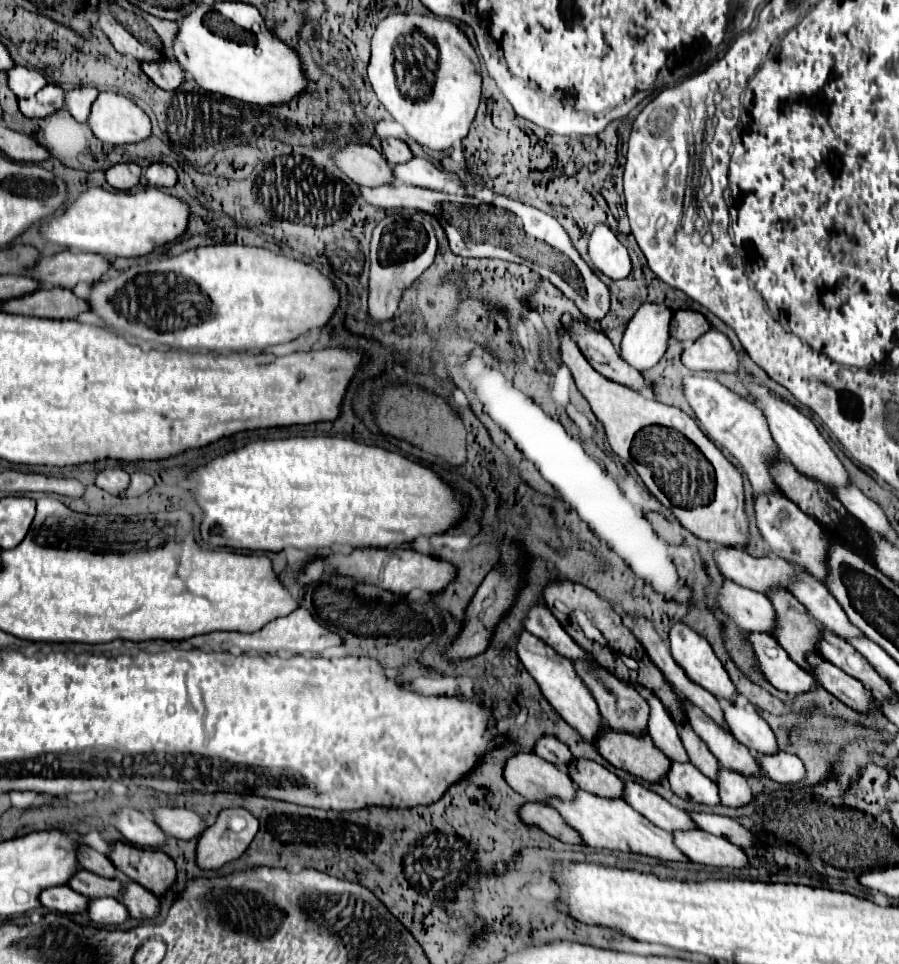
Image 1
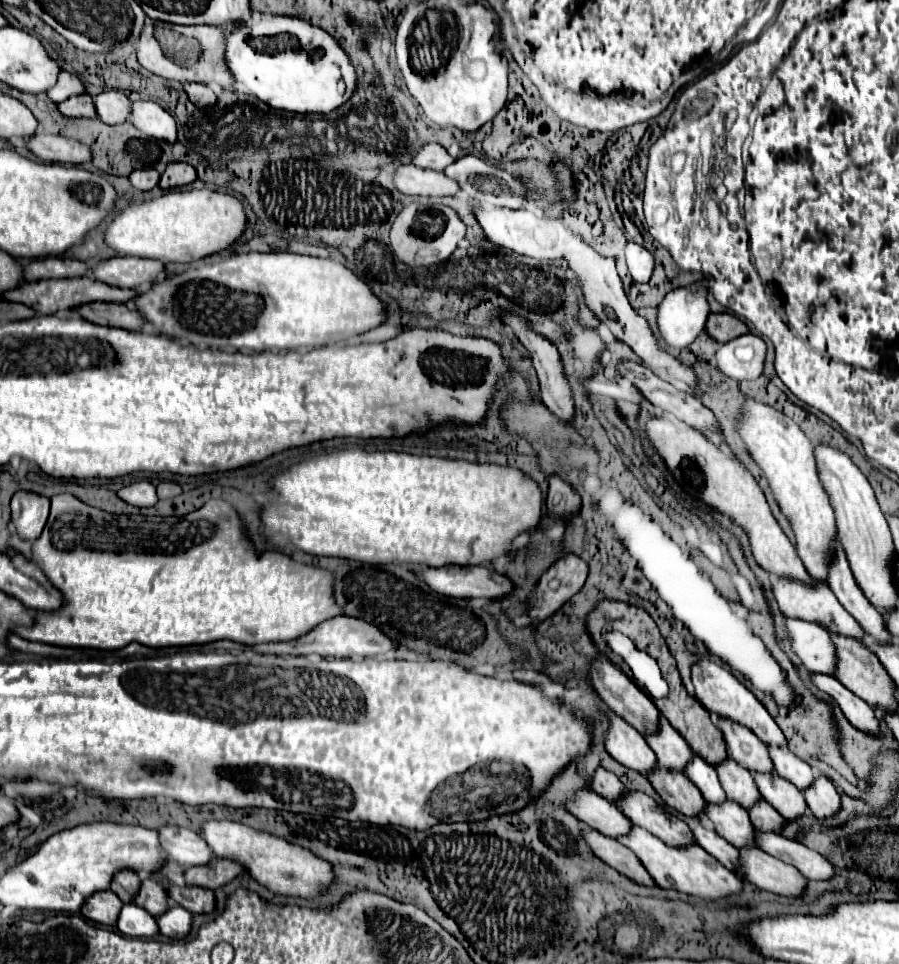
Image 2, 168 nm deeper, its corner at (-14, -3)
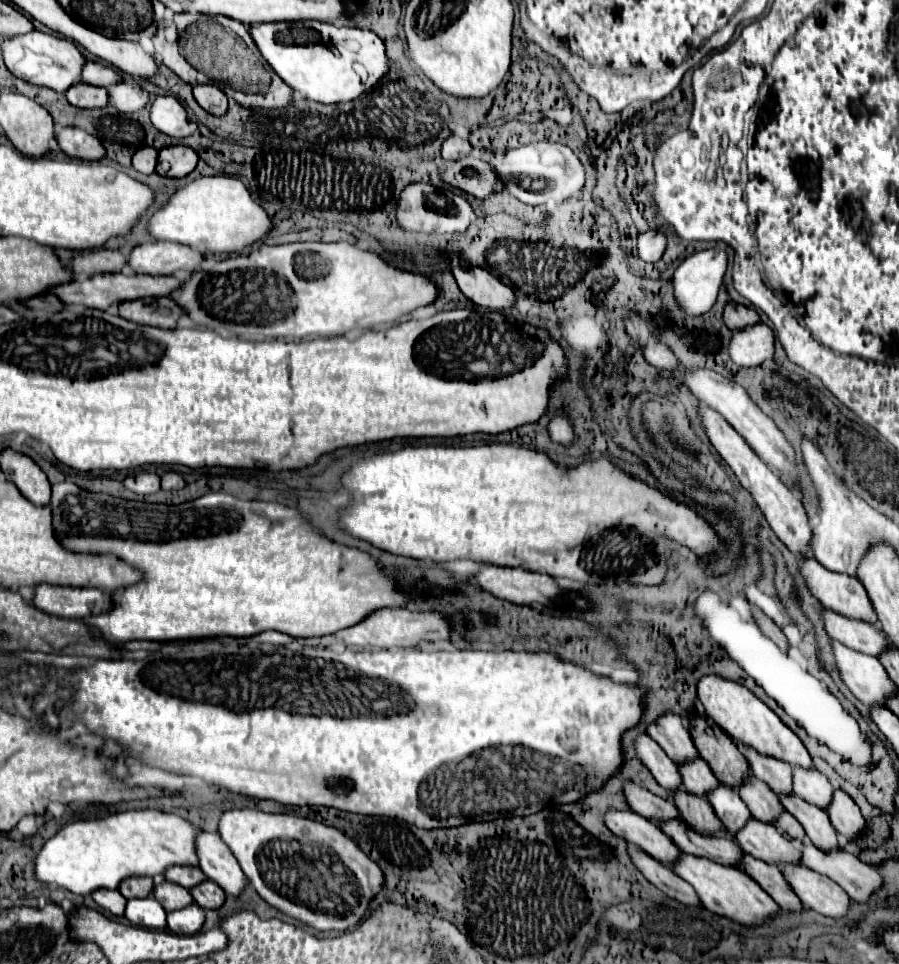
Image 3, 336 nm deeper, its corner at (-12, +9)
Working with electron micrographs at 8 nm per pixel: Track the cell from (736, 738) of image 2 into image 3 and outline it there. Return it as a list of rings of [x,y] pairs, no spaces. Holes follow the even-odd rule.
[[[744,748],[744,756],[750,764],[752,774],[766,782],[776,794],[792,792],[792,766],[784,760],[776,760],[768,754],[760,754],[754,748]]]

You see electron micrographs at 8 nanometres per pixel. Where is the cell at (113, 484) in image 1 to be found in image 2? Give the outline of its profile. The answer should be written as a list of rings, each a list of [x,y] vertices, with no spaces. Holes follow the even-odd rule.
[[[134,482],[124,486],[118,496],[132,506],[154,506],[158,502],[156,488],[150,482]]]

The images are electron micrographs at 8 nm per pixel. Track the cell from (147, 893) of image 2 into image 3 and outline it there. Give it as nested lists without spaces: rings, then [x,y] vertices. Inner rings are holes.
[[[168,880],[156,882],[156,884],[154,884],[154,890],[152,890],[152,896],[154,896],[168,912],[192,904],[190,892],[188,892],[186,888],[182,888],[182,886],[178,886],[178,884],[174,884],[174,882],[168,882]]]

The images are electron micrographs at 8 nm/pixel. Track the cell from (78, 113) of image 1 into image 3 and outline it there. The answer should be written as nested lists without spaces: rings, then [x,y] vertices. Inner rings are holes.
[[[118,82],[106,88],[108,104],[120,112],[136,112],[148,104],[148,92],[136,82]]]

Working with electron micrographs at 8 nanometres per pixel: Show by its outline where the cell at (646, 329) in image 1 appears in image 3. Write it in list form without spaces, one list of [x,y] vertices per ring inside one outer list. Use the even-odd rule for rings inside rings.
[[[716,246],[712,250],[704,250],[704,252],[696,252],[692,256],[688,256],[674,272],[672,278],[672,286],[674,286],[674,300],[678,304],[678,308],[686,314],[686,316],[702,316],[706,314],[718,296],[718,290],[722,286],[722,276],[726,272],[728,266],[728,254],[724,246]]]

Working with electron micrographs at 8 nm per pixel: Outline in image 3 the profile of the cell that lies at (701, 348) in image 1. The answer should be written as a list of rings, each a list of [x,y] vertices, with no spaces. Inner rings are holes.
[[[762,322],[738,330],[730,338],[728,354],[738,366],[760,366],[774,354],[774,330]]]

